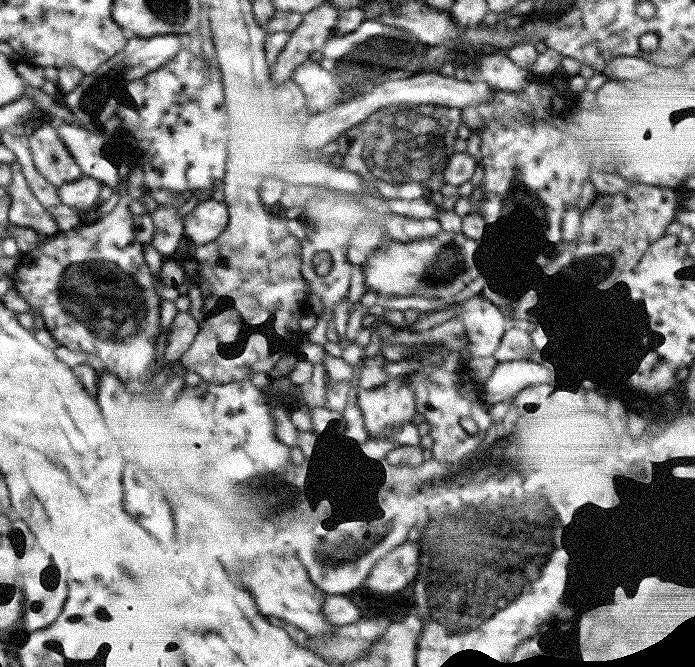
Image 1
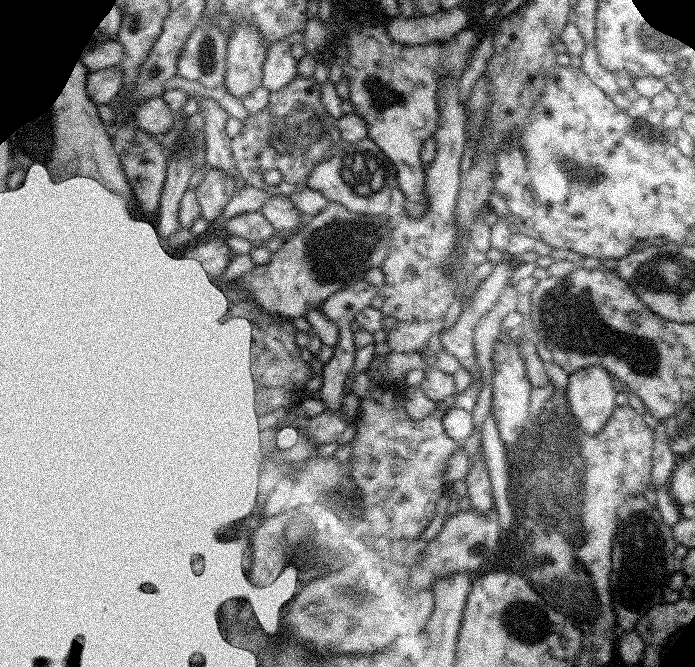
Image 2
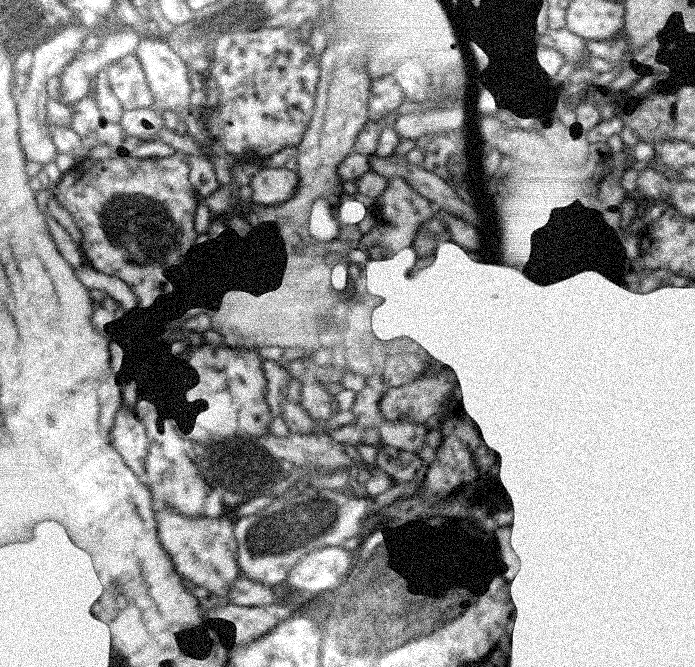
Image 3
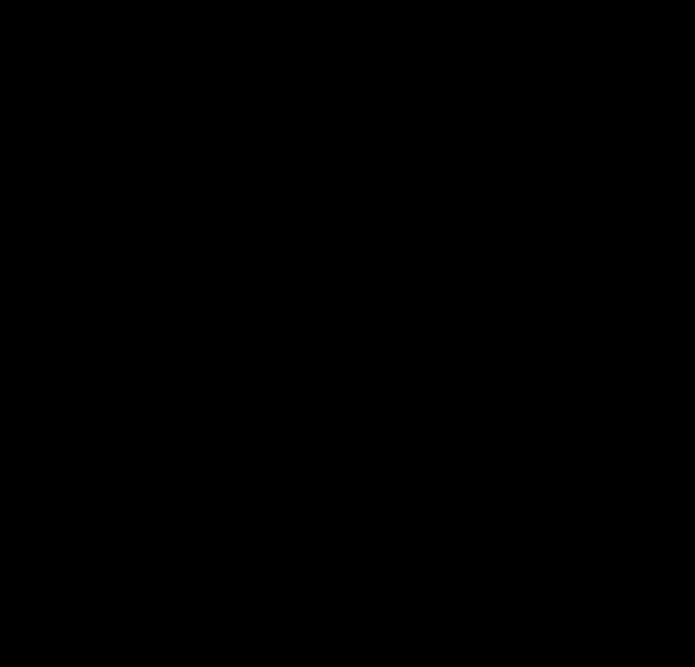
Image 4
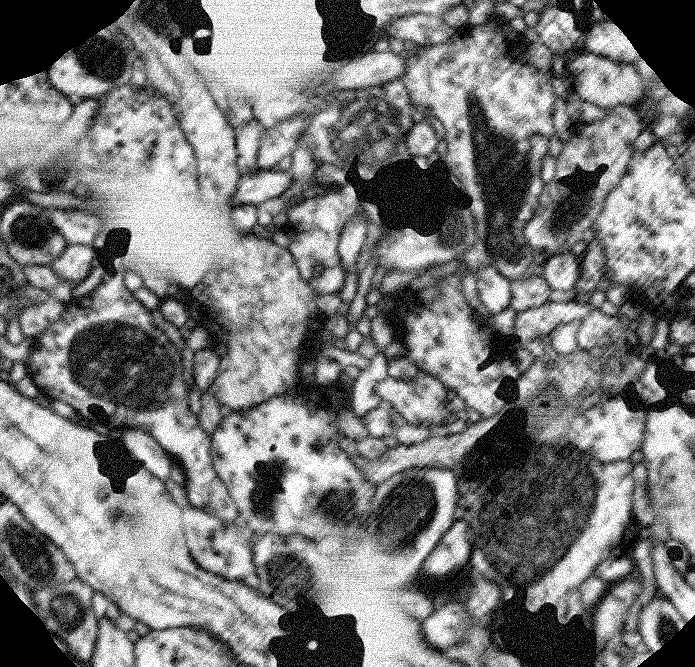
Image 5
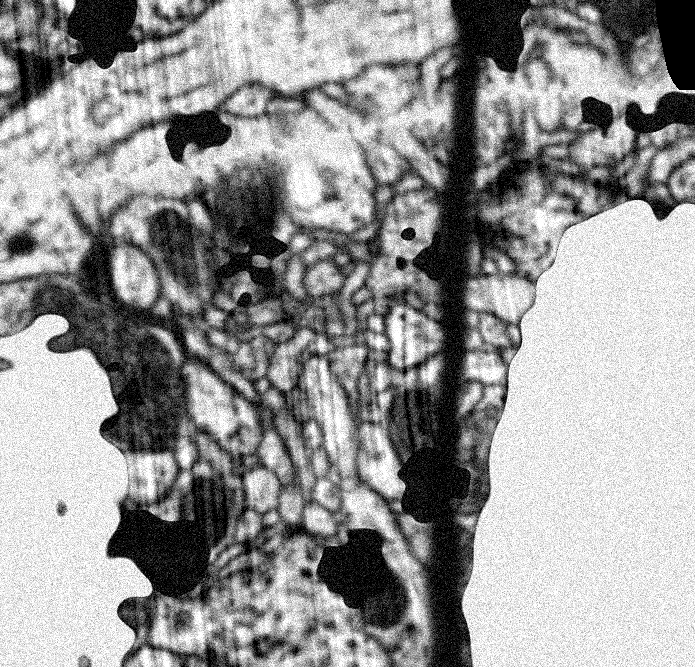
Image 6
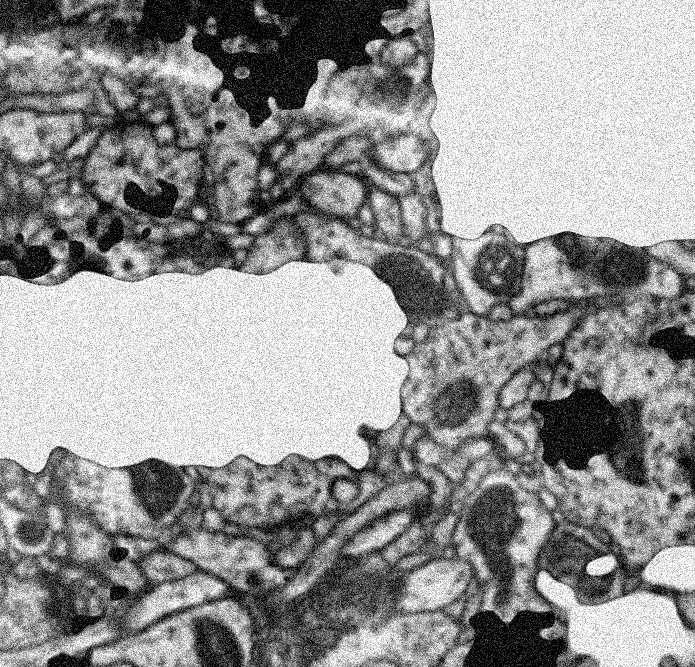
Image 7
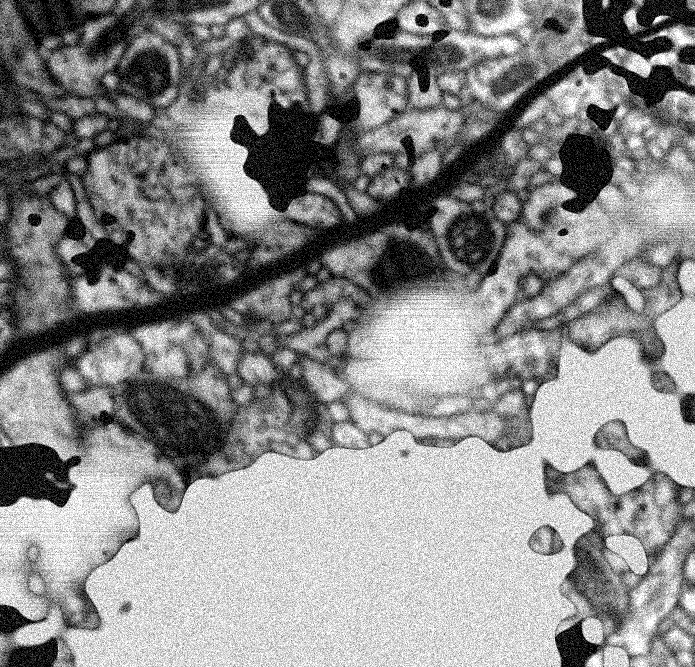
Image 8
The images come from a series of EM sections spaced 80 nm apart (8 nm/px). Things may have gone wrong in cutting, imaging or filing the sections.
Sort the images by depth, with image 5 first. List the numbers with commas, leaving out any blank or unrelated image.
5, 1, 3, 6, 8, 2, 7

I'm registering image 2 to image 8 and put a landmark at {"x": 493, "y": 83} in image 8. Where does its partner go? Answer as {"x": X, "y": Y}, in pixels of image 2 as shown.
{"x": 199, "y": 56}

